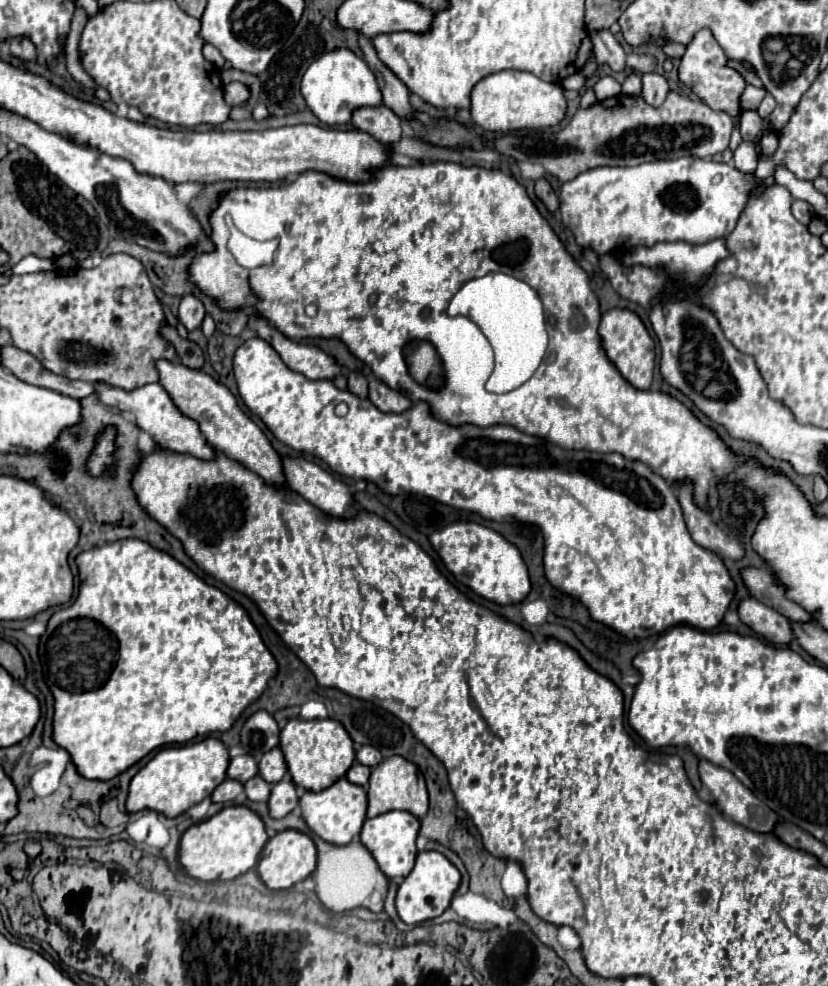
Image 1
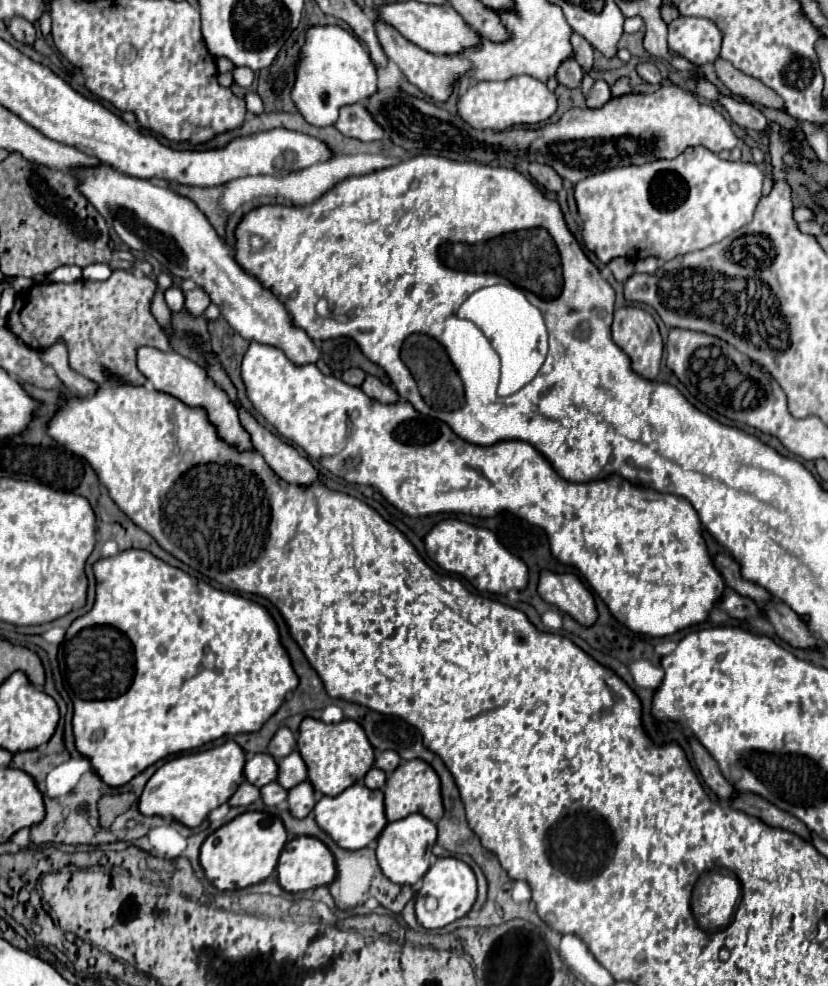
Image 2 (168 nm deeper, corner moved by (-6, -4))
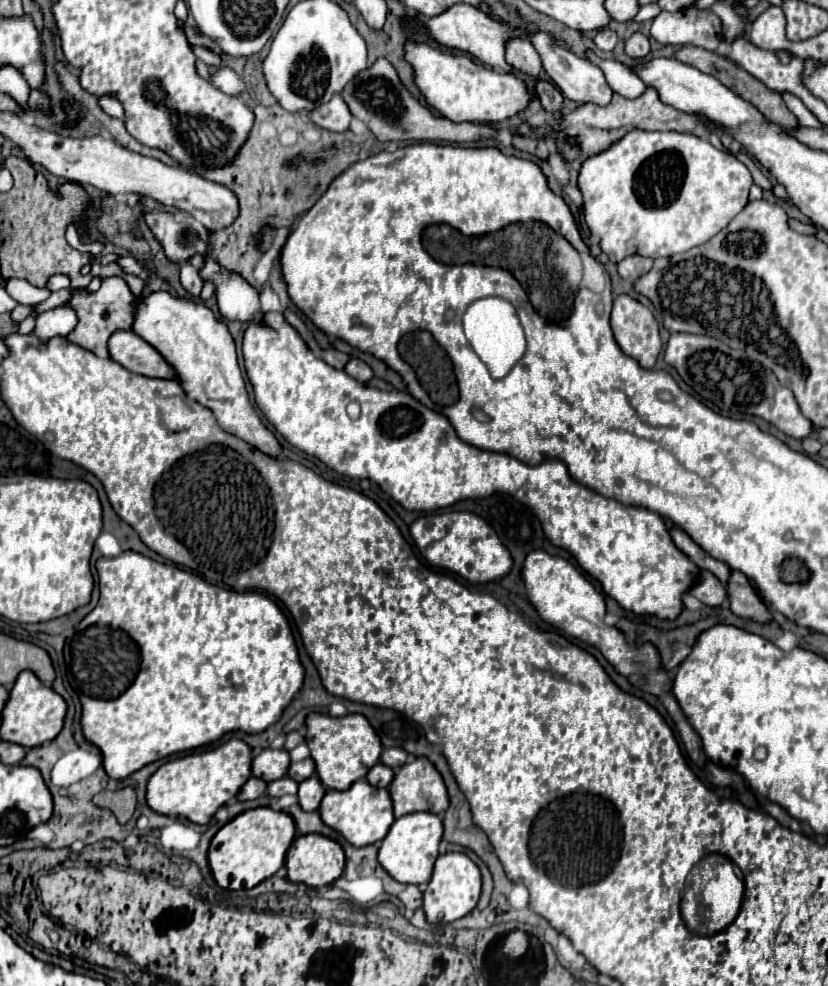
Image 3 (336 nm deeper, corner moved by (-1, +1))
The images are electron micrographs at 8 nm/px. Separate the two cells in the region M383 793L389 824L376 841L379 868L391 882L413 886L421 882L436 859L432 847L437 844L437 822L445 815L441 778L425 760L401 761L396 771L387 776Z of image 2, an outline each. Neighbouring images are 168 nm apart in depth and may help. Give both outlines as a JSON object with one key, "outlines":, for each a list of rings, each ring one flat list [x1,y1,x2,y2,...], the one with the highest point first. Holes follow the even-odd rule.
{"outlines":[[[422,759,401,761,396,771,387,776,383,786,385,813,388,823,402,820,412,814,422,814,432,822,439,822,445,815,443,805,441,778,430,763]],[[412,814,402,820,390,822,384,827,376,841,379,868,391,882,413,886,417,882,421,882,430,865,435,861,436,857,432,853,432,847,436,844,437,823,422,814]]]}

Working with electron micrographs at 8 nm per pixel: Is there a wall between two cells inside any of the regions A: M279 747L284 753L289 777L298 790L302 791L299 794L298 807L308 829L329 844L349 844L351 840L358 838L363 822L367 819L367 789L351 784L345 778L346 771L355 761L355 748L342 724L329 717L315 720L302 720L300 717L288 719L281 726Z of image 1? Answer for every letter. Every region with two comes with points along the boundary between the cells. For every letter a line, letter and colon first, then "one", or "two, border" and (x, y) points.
A: two, border (344, 777), (339, 777), (319, 791), (302, 791)

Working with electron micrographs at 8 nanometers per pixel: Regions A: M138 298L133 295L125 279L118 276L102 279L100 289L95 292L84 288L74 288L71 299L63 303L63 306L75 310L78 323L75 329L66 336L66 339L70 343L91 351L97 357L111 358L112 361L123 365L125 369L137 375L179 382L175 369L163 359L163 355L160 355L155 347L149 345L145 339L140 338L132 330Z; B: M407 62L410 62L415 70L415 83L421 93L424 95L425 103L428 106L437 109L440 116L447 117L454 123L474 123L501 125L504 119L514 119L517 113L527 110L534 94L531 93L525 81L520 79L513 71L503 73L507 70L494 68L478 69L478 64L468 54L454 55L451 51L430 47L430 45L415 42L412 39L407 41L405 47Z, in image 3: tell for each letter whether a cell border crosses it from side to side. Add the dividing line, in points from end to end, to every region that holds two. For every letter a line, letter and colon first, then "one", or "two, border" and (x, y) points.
A: two, border (131, 330), (117, 330), (107, 340), (110, 357)
B: one

